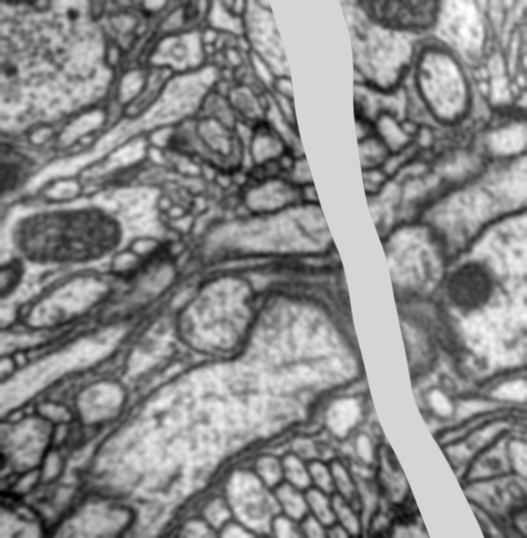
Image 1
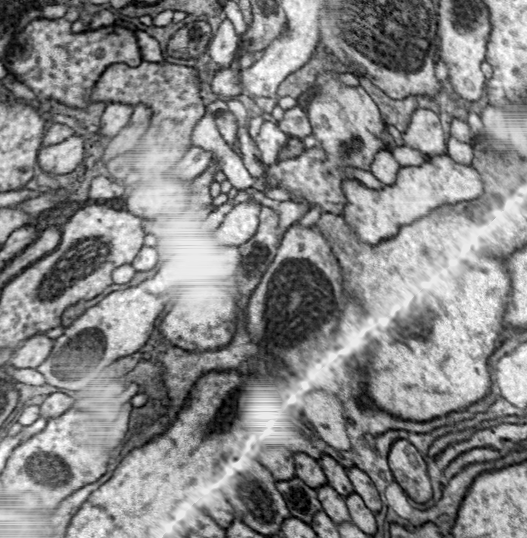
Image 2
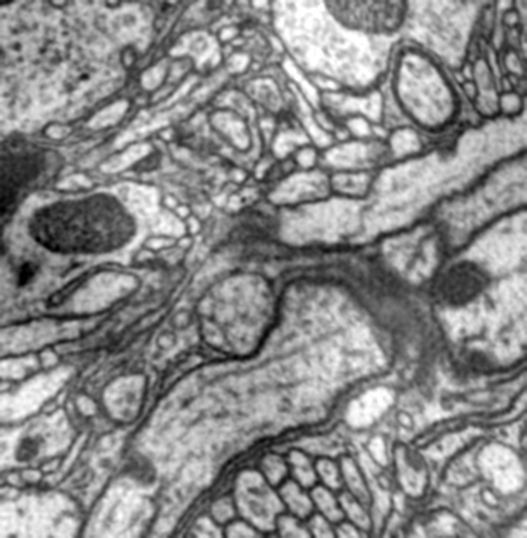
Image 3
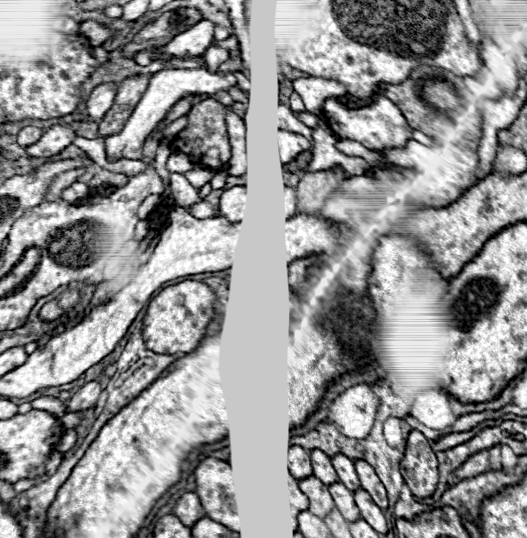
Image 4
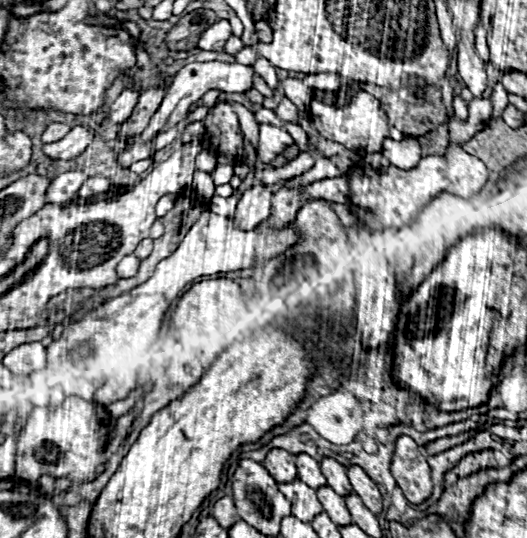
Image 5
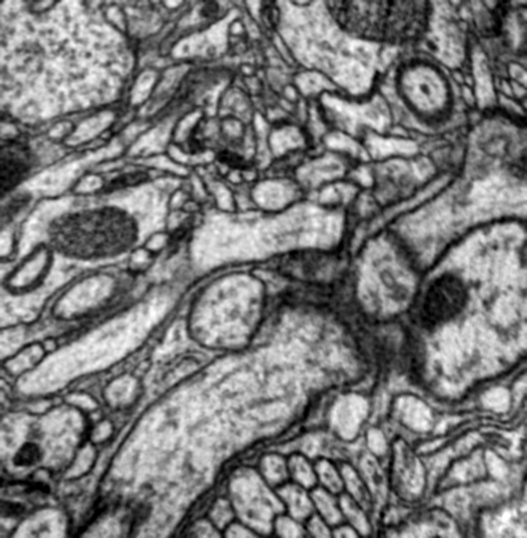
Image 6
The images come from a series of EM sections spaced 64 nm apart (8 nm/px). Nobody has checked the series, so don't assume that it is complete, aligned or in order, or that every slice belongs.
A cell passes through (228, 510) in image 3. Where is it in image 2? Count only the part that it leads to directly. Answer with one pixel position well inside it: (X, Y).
(218, 507)

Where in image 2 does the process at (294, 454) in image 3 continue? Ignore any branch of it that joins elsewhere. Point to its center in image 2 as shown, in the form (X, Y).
(308, 469)

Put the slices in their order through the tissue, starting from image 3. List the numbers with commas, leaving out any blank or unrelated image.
3, 1, 6, 4, 5, 2

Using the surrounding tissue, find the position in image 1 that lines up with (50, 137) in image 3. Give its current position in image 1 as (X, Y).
(32, 142)

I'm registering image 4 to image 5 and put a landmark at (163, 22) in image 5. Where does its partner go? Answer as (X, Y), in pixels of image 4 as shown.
(131, 26)

